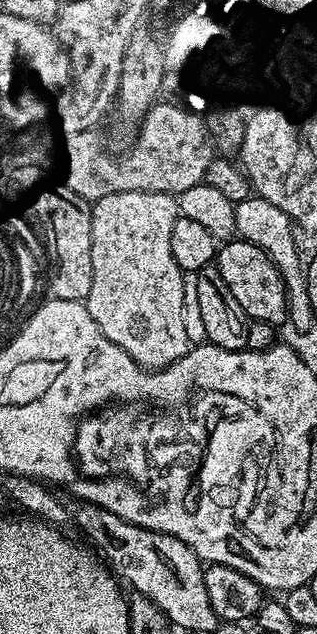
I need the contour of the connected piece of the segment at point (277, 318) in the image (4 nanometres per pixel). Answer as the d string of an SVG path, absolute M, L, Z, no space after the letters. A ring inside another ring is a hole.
M236 240L220 247L217 251L215 265L219 268L219 276L223 276L227 288L231 288L235 300L243 307L243 312L254 322L272 322L274 324L284 323L288 312L288 298L285 295L284 280L281 278L275 264L270 260L263 248L257 247L251 242Z

